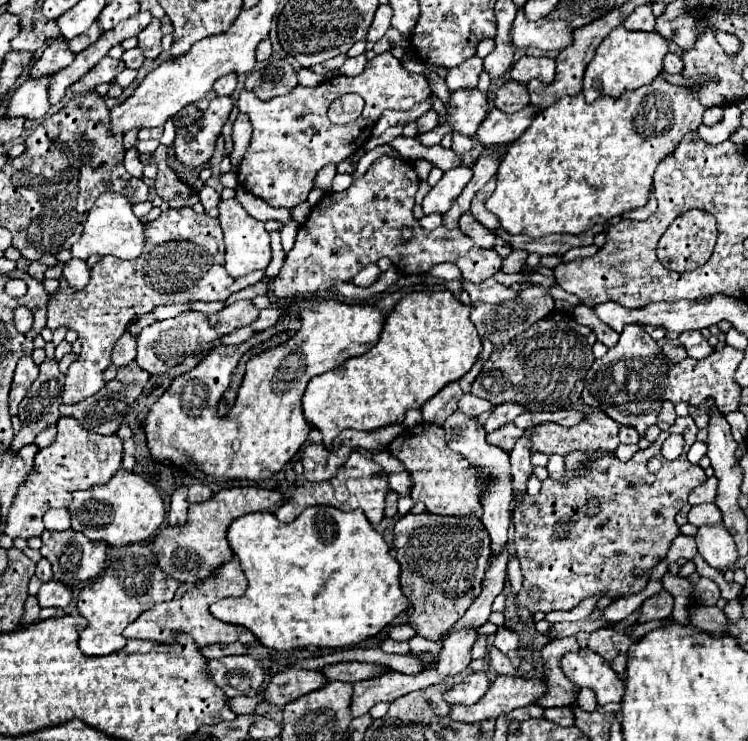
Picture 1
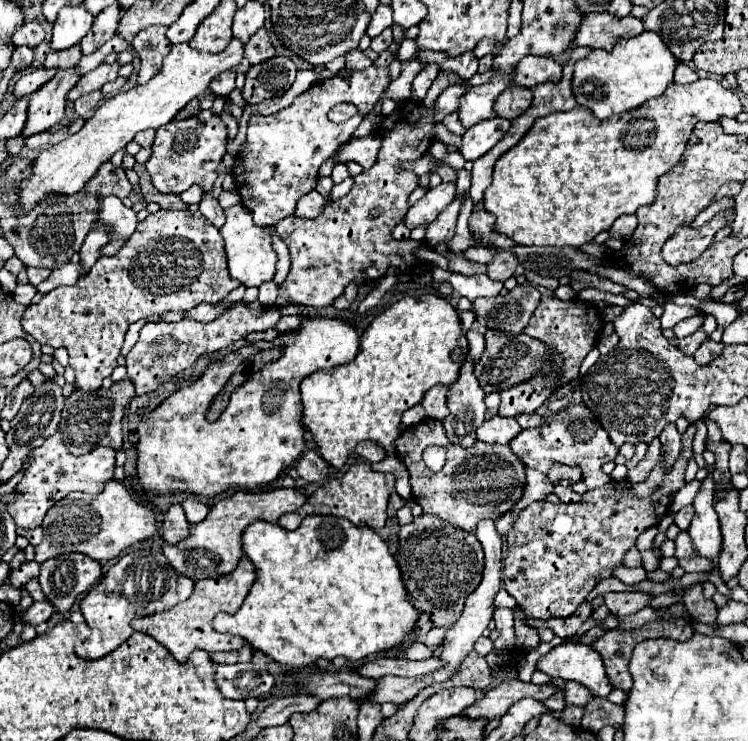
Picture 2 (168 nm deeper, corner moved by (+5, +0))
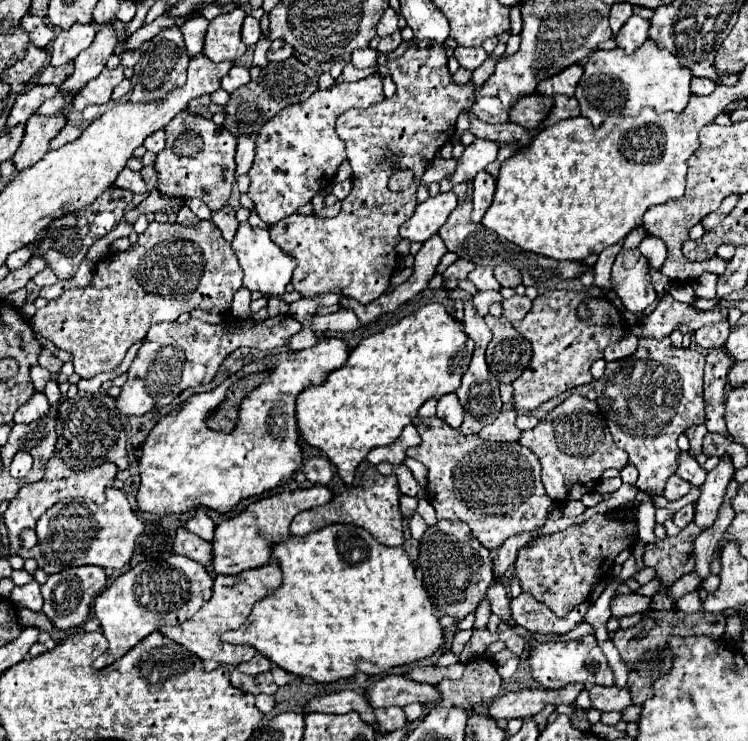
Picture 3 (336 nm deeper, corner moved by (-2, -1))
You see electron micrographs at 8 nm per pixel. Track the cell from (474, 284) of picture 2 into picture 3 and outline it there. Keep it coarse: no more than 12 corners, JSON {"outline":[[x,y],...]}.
{"outline":[[476,266],[468,274],[478,290],[500,290],[492,268]]}

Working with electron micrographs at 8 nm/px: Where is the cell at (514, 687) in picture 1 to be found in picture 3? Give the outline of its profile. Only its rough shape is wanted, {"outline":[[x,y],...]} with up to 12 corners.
{"outline":[[584,684],[498,696],[494,720],[528,718],[546,704],[574,704]]}

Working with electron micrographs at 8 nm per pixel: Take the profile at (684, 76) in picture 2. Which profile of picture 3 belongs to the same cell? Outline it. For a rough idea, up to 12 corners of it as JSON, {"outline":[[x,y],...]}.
{"outline":[[692,78],[692,92],[712,94],[716,84],[708,78]]}

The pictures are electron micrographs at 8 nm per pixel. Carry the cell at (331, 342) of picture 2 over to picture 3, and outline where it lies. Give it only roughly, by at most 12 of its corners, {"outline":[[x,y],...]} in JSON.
{"outline":[[338,338],[282,358],[234,432],[206,416],[238,372],[164,416],[138,508],[220,514],[302,466],[296,398],[346,364]]}

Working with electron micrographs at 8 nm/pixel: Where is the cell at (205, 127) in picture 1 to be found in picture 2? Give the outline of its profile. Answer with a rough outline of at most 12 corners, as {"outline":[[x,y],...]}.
{"outline":[[211,109],[157,129],[161,193],[211,191],[227,127]]}

